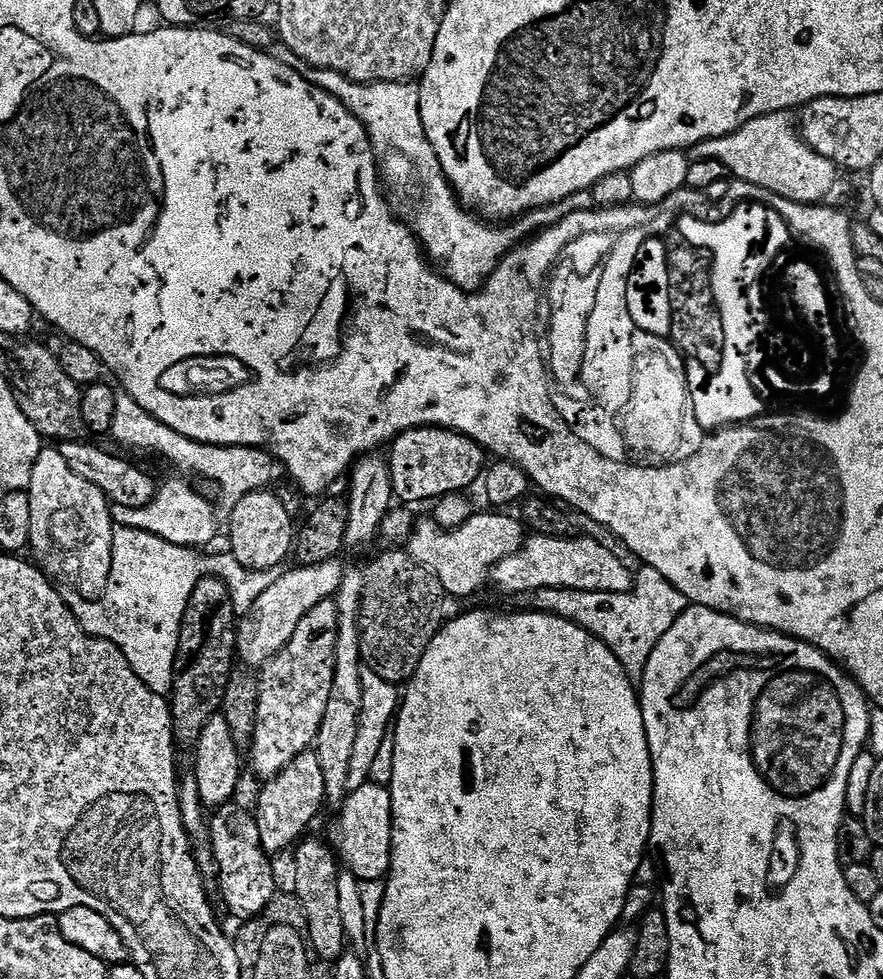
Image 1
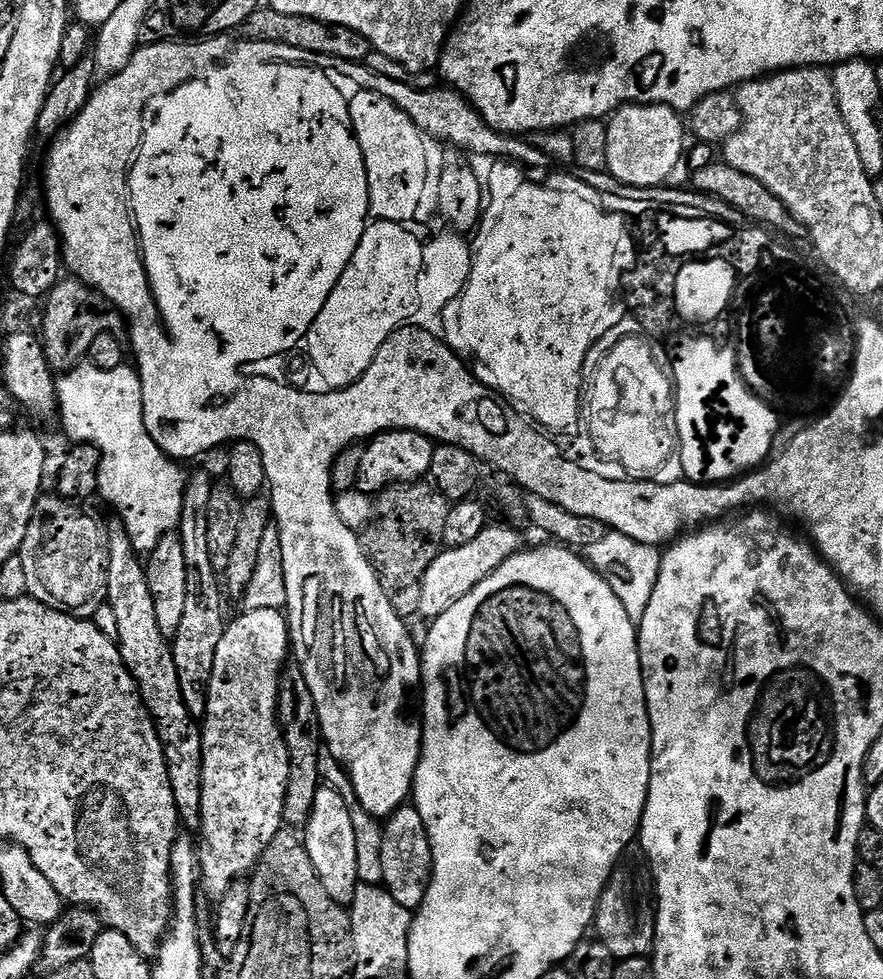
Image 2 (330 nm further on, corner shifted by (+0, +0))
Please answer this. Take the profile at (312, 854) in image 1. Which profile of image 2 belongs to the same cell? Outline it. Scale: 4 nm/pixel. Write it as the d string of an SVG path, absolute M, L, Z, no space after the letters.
M295 662L285 664L284 671L280 674L276 715L280 721L280 733L284 735L290 758L290 778L286 786L284 803L284 824L289 829L300 830L310 818L310 810L314 810L314 794L322 786L322 769L320 770L322 737L314 694L310 694L310 686L306 686L306 674L302 674L300 665Z

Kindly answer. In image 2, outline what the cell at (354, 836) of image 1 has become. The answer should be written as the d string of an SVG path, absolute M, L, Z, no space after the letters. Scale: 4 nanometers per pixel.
M414 806L400 808L382 824L382 887L394 898L394 902L410 910L422 906L432 877L432 851L428 827L422 822L422 814Z

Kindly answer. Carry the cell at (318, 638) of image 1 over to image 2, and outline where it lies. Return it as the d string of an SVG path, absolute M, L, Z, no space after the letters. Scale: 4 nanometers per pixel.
M281 609L241 611L236 621L229 623L222 634L222 642L218 642L218 654L214 654L212 677L208 683L208 701L206 714L202 717L202 814L200 815L199 835L204 836L204 845L199 845L200 879L199 887L206 895L217 902L226 894L227 888L236 880L247 877L260 863L260 856L266 850L274 836L280 832L284 824L284 803L286 802L286 786L290 778L290 758L286 750L284 735L280 733L280 721L276 715L278 694L280 693L280 674L284 665L290 660L290 633L288 618Z

